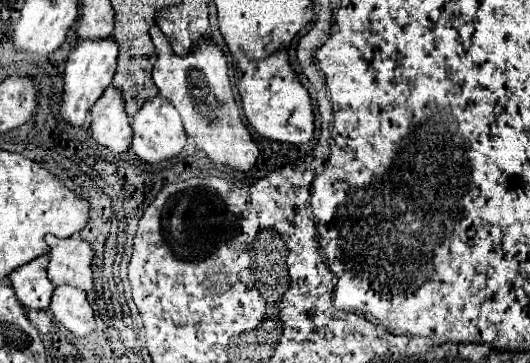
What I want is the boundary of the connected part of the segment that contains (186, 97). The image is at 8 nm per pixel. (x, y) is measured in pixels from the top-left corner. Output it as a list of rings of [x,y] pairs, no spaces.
[[[158,24],[150,28],[150,36],[158,56],[152,68],[154,84],[158,86],[160,94],[168,98],[180,112],[186,134],[196,142],[200,150],[206,152],[212,162],[248,172],[260,152],[256,142],[252,140],[250,130],[242,122],[240,110],[234,102],[234,94],[228,80],[228,62],[222,48],[214,40],[204,38],[198,40],[186,56],[176,56],[172,52],[172,46],[168,44],[168,38],[164,36],[164,32],[160,32]]]

